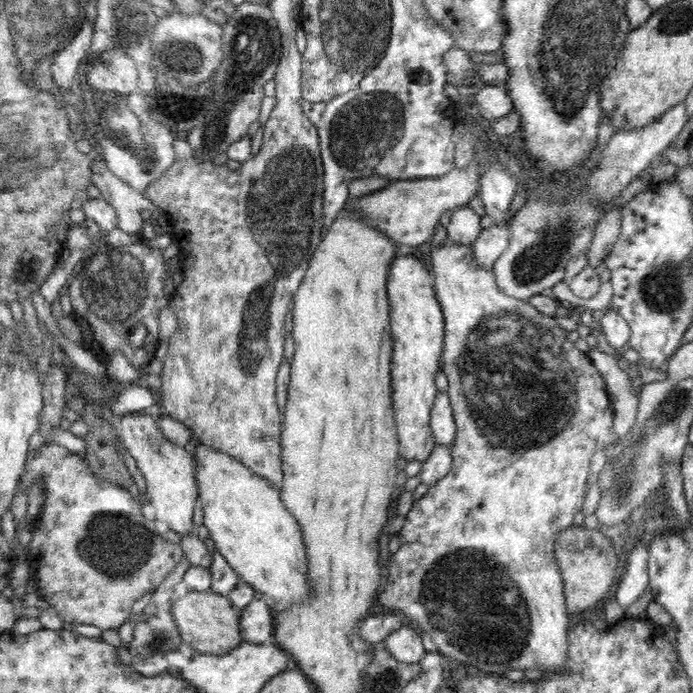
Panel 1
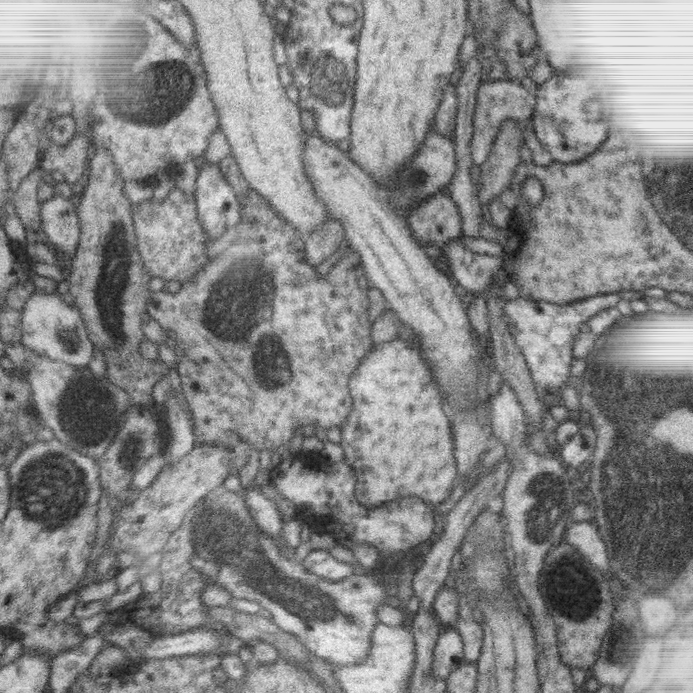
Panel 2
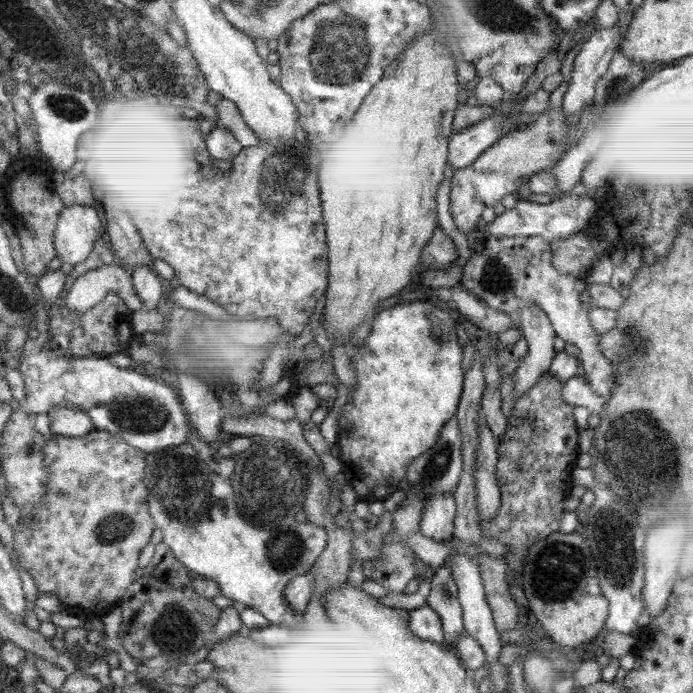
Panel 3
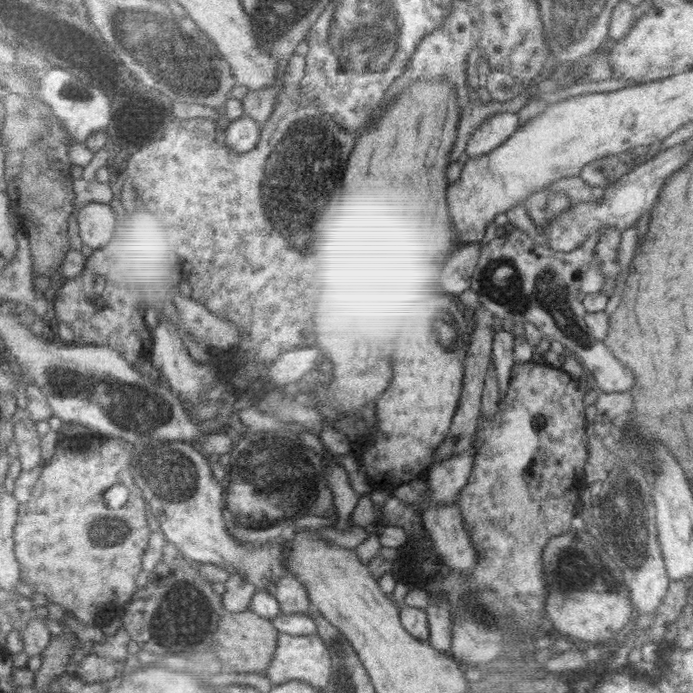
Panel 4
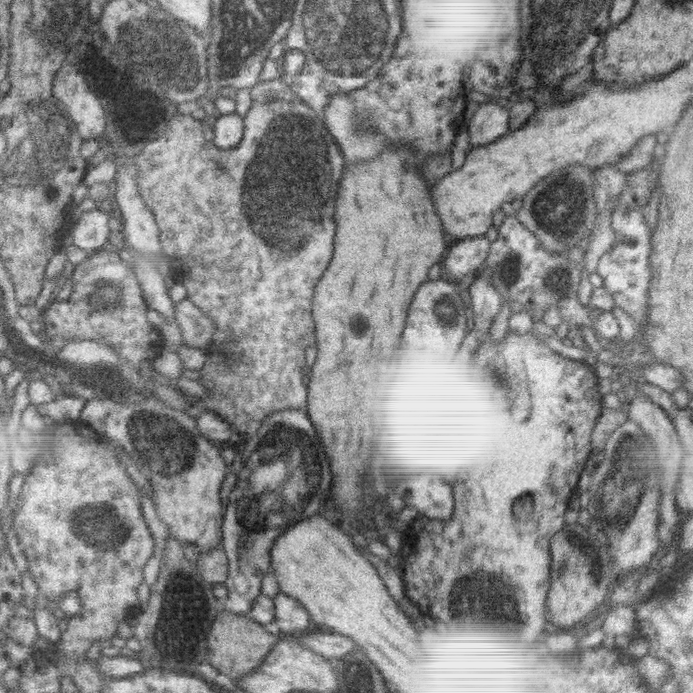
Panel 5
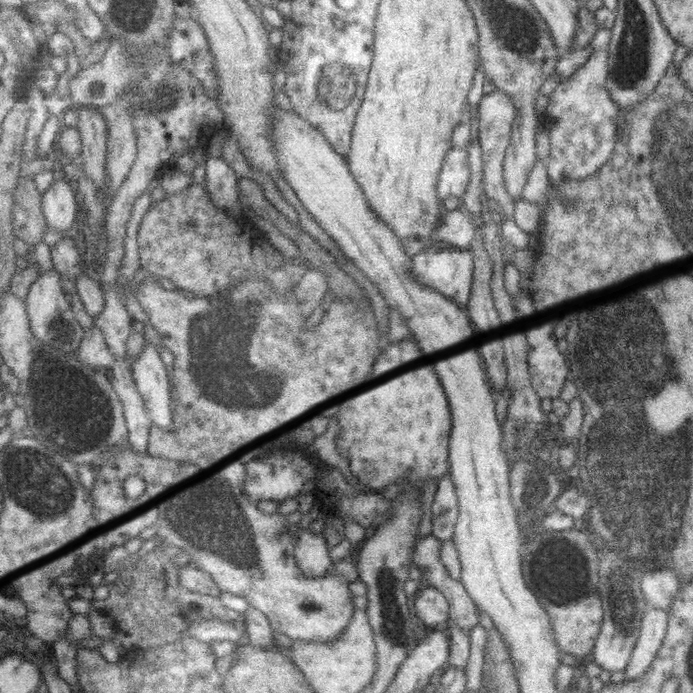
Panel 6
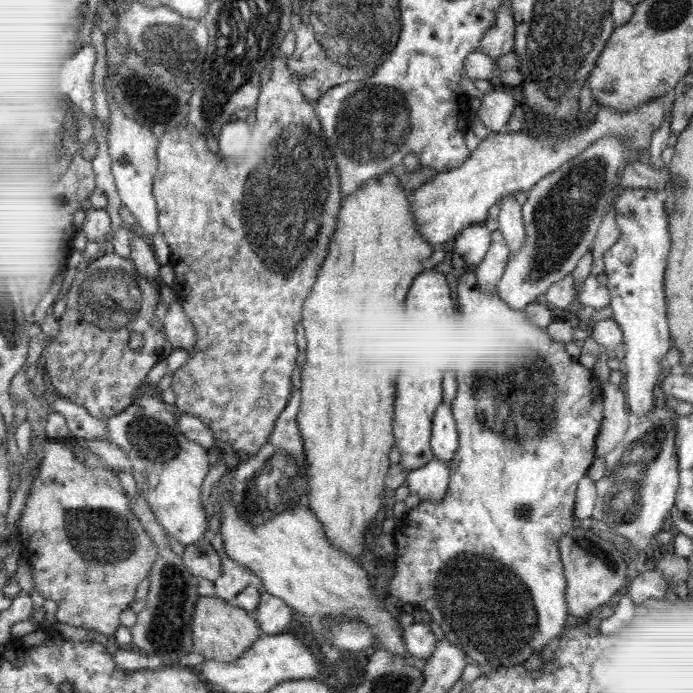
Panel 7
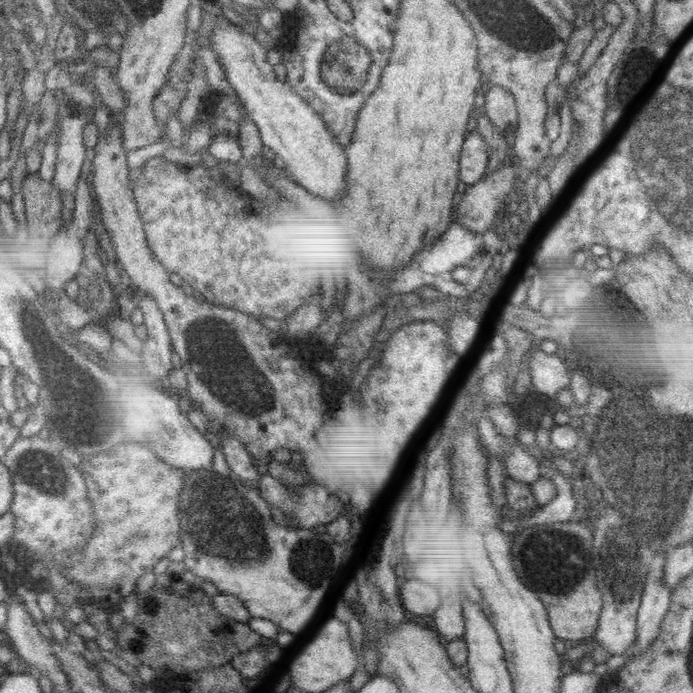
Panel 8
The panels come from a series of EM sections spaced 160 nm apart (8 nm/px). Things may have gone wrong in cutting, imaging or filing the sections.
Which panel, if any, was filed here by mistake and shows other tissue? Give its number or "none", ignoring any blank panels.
none

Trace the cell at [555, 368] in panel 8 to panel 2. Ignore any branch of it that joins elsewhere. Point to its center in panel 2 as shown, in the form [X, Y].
[544, 330]

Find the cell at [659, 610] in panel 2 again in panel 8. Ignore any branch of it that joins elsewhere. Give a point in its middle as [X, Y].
[680, 562]

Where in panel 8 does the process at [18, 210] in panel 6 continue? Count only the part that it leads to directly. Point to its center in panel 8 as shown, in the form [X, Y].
[44, 204]

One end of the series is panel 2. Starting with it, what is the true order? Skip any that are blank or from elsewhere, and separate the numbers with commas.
2, 6, 8, 3, 4, 5, 7, 1

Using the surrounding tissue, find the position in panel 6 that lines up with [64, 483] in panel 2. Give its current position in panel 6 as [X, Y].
[57, 488]

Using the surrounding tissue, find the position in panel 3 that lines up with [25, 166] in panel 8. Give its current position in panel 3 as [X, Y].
[16, 173]

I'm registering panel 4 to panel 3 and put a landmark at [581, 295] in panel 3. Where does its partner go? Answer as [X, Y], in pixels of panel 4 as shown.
[575, 300]

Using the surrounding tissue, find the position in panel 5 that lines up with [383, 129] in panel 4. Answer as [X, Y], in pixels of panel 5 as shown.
[365, 132]

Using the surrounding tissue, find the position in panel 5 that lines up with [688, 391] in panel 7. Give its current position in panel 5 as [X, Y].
[691, 381]

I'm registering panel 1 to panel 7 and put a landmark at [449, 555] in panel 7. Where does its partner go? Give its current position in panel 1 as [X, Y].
[439, 555]

